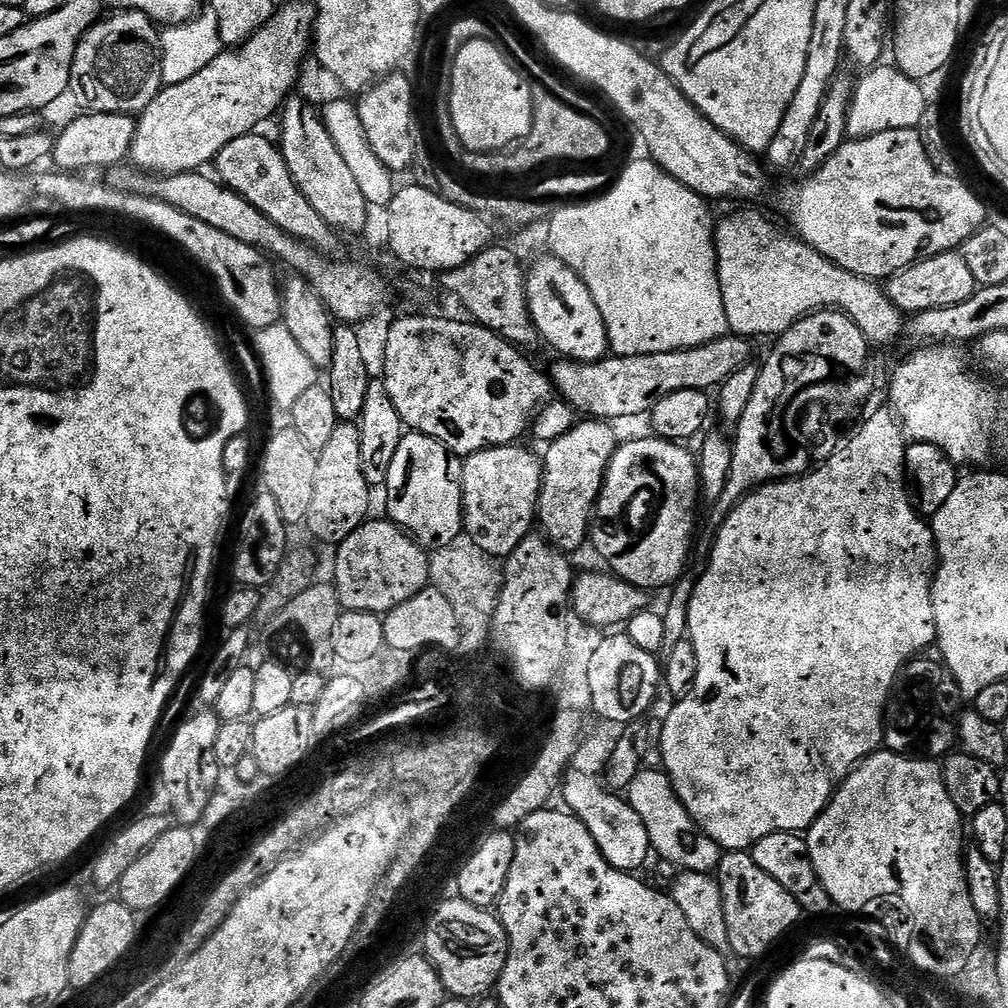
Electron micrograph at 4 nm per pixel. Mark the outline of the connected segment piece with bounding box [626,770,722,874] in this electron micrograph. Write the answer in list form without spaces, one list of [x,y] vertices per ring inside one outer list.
[[[641,770],[632,782],[630,782],[626,799],[628,804],[638,812],[642,823],[649,834],[651,851],[668,864],[673,864],[676,870],[685,872],[715,873],[720,866],[721,848],[709,838],[706,833],[690,818],[686,806],[678,798],[674,786],[670,782],[667,772],[647,772]]]

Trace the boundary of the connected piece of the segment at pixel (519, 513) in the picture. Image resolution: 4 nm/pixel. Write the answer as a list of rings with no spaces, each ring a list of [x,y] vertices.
[[[524,446],[487,448],[467,457],[462,464],[464,532],[486,554],[497,558],[507,558],[530,535],[538,520],[544,466],[537,453],[535,456],[530,449],[520,447]]]

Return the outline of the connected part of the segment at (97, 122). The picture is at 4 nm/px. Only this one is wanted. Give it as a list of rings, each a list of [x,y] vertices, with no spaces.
[[[90,112],[72,120],[55,137],[51,163],[61,172],[91,173],[91,168],[111,170],[129,159],[137,117],[122,112]]]

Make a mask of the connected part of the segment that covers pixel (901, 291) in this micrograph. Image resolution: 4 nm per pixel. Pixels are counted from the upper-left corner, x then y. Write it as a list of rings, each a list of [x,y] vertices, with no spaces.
[[[953,250],[937,256],[928,256],[901,272],[895,272],[886,281],[886,291],[890,302],[894,302],[894,306],[901,314],[915,314],[946,306],[958,306],[958,302],[966,302],[976,292],[976,280],[977,273],[966,267],[966,262],[959,251]]]

